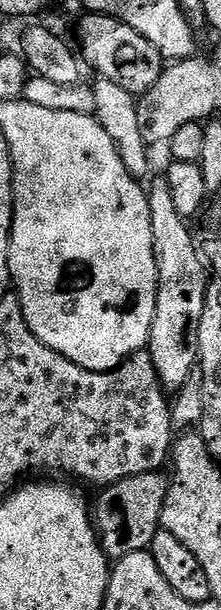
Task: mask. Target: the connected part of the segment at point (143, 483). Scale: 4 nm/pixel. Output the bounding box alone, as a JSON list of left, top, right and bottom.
[90,471,168,562]

